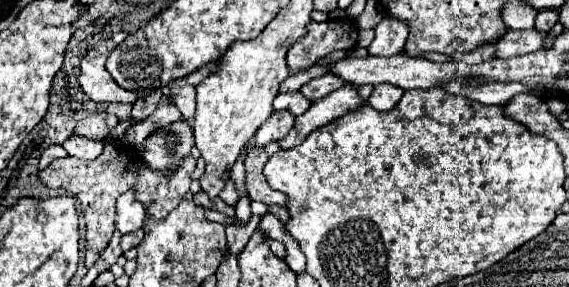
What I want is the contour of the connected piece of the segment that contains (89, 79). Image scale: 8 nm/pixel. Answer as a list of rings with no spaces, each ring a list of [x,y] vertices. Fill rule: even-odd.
[[[102,40],[94,48],[90,48],[88,54],[82,58],[82,70],[80,70],[78,82],[80,82],[82,90],[88,94],[88,98],[94,102],[132,104],[132,102],[136,102],[138,94],[120,88],[104,66],[104,62],[106,62],[108,54],[114,50],[114,46],[116,44],[112,40]]]

